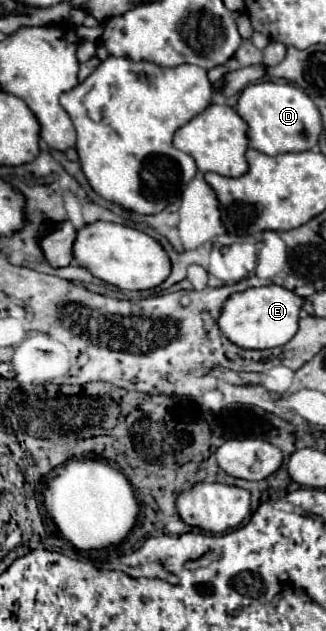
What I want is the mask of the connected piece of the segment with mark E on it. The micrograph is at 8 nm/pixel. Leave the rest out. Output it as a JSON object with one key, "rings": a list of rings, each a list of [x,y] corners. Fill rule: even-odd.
{"rings":[[[279,285],[269,287],[253,287],[243,293],[235,293],[227,299],[223,313],[219,317],[219,327],[233,341],[235,345],[243,349],[271,349],[285,345],[285,341],[291,341],[297,333],[299,317],[301,317],[301,305],[303,299]]]}

